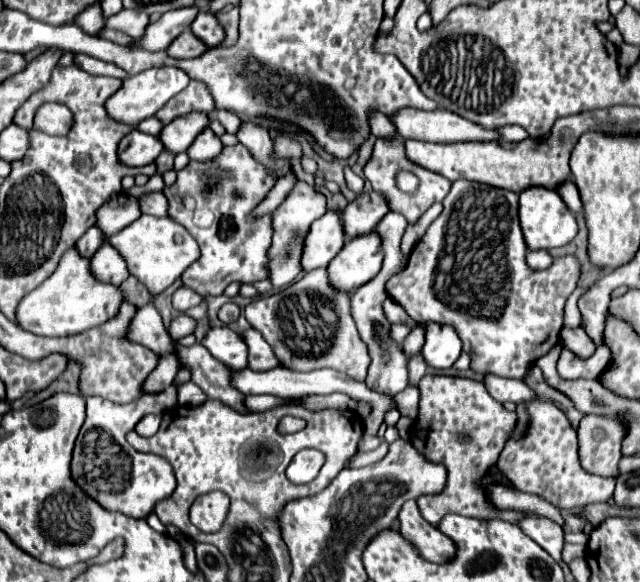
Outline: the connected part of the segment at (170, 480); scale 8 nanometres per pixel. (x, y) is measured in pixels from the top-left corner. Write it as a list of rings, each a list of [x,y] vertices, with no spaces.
[[[180,368],[172,386],[160,392],[156,400],[144,396],[144,400],[134,400],[132,404],[116,404],[104,398],[86,398],[86,422],[76,438],[70,474],[72,480],[104,510],[108,512],[122,512],[130,518],[148,518],[154,512],[154,506],[168,498],[176,488],[176,478],[172,466],[156,456],[156,454],[142,454],[136,452],[128,442],[126,434],[134,430],[146,414],[164,414],[168,408],[178,404],[176,400],[176,386],[190,380],[190,370]]]

